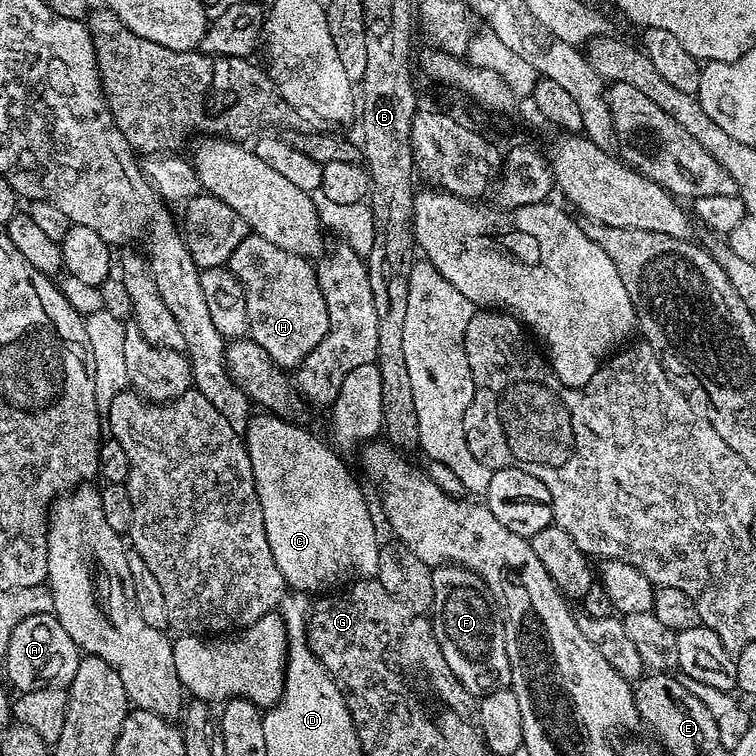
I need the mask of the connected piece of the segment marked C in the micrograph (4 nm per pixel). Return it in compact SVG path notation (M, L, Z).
M275 414L260 415L264 416L253 415L249 419L242 439L254 470L258 502L262 502L262 522L270 542L270 554L274 554L274 562L282 570L285 585L297 592L328 594L349 582L375 577L381 541L376 540L376 524L368 500L351 470L344 465L341 453L335 447L327 448L314 433L291 424L291 419Z

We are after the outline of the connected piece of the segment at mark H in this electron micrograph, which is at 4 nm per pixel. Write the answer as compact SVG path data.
M261 236L242 238L238 250L230 254L227 268L240 280L246 298L248 336L280 368L295 370L326 338L330 318L326 314L326 298L318 286L316 269L311 259L290 254Z

